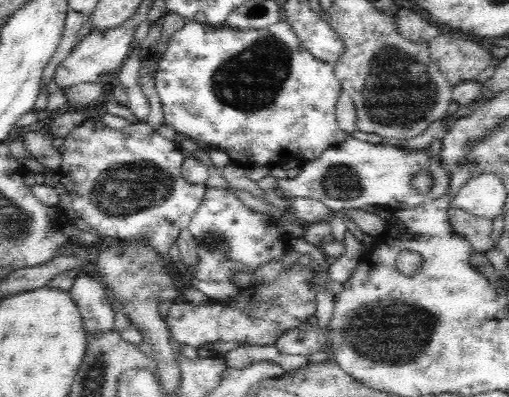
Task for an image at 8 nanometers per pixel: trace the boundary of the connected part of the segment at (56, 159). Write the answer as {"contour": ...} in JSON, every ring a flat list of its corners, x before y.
{"contour":[[27,131,22,134,23,147,41,163,57,172,61,165,59,148,53,146,53,136,49,133,41,134,39,131]]}

